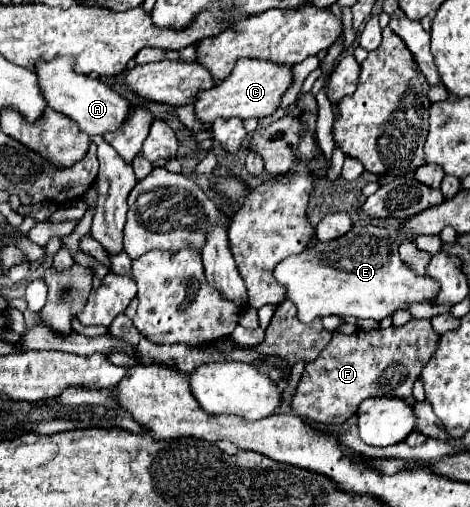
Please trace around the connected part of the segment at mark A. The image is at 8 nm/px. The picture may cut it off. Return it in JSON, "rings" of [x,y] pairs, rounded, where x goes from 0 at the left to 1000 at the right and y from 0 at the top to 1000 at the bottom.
{"rings":[[[149,112],[111,116],[102,124],[81,120],[81,132],[77,132],[81,164],[85,164],[89,183],[98,187],[102,211],[153,231],[174,250],[174,258],[191,270],[255,254],[260,243],[272,235],[281,207],[268,195],[260,195],[238,172],[221,168],[209,156],[191,156],[174,144],[162,144],[153,132],[157,132],[157,120]]]}

